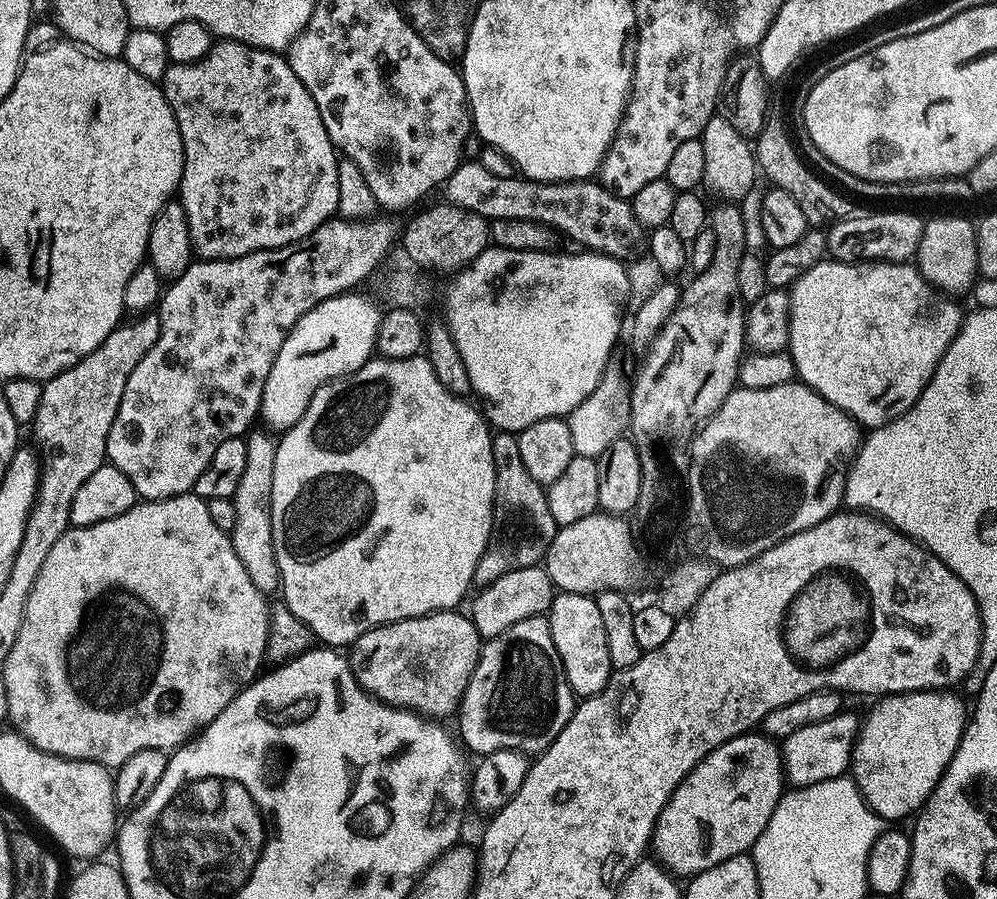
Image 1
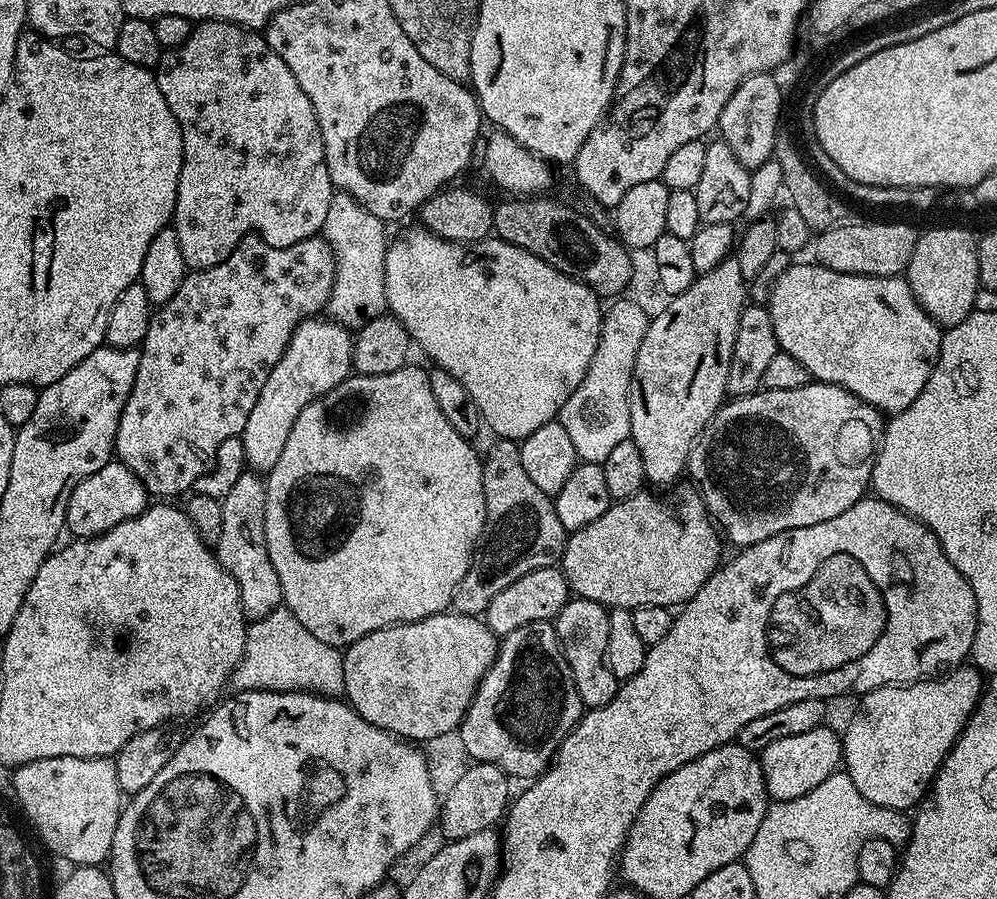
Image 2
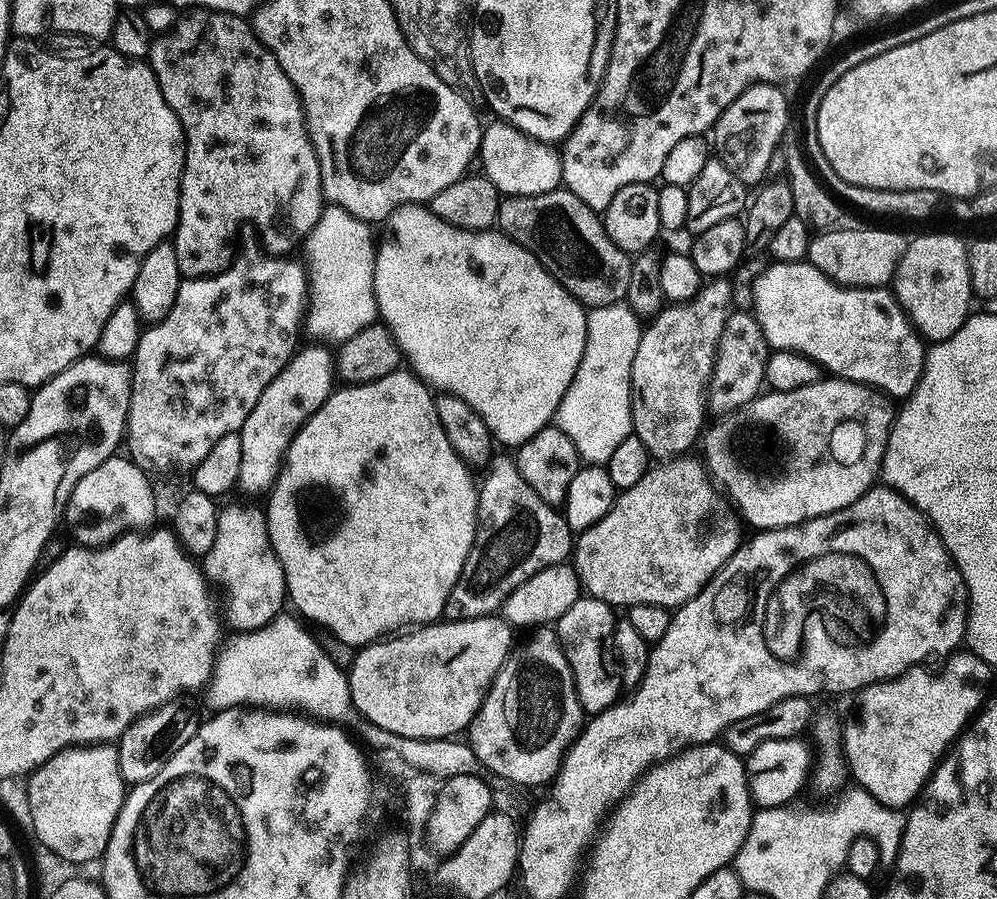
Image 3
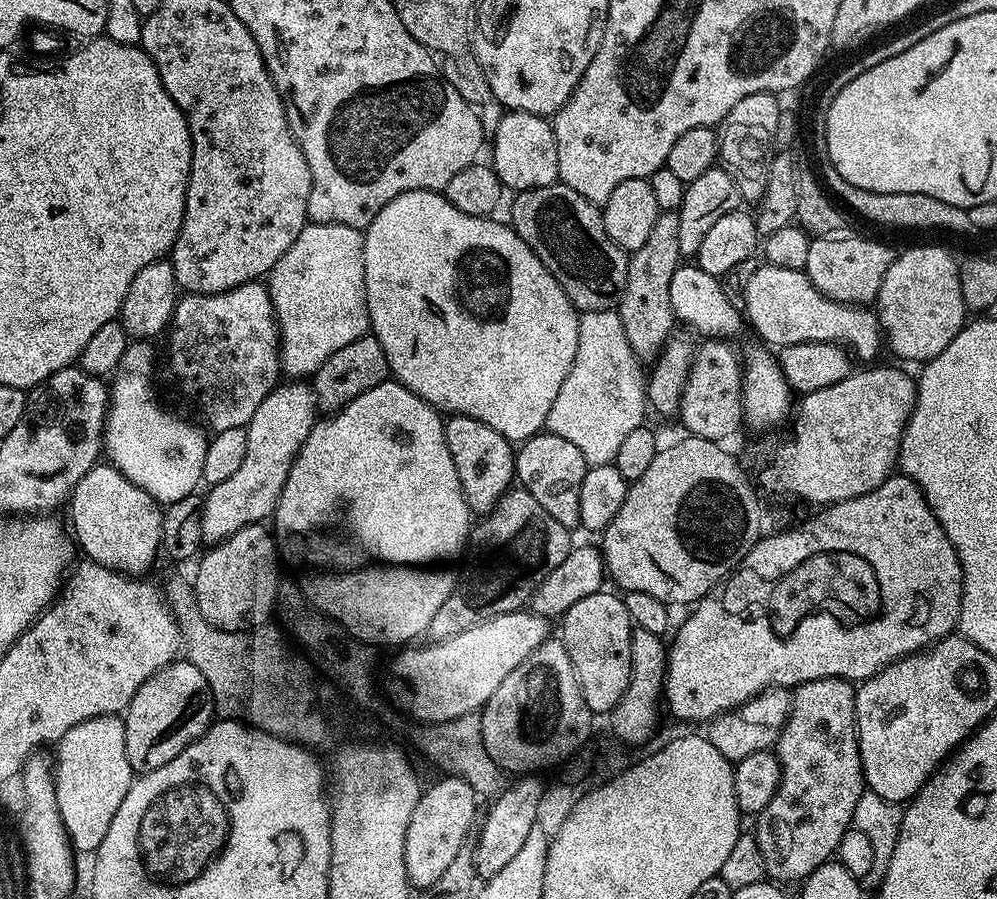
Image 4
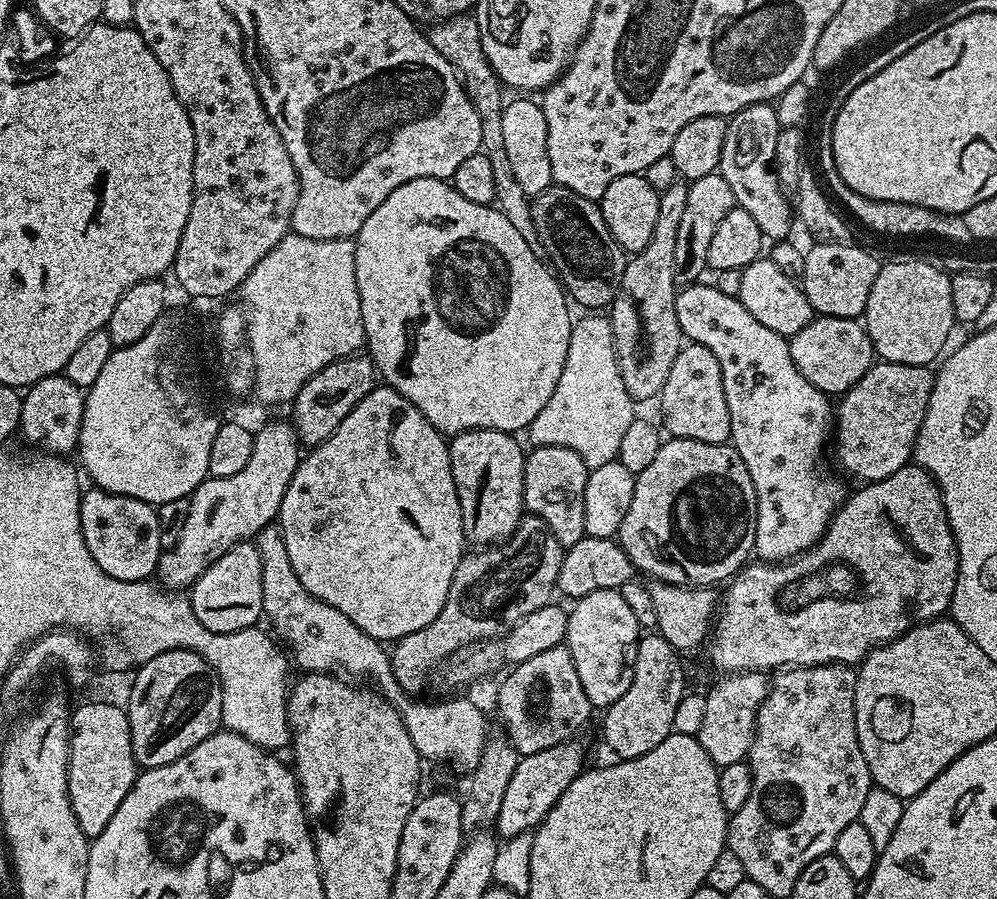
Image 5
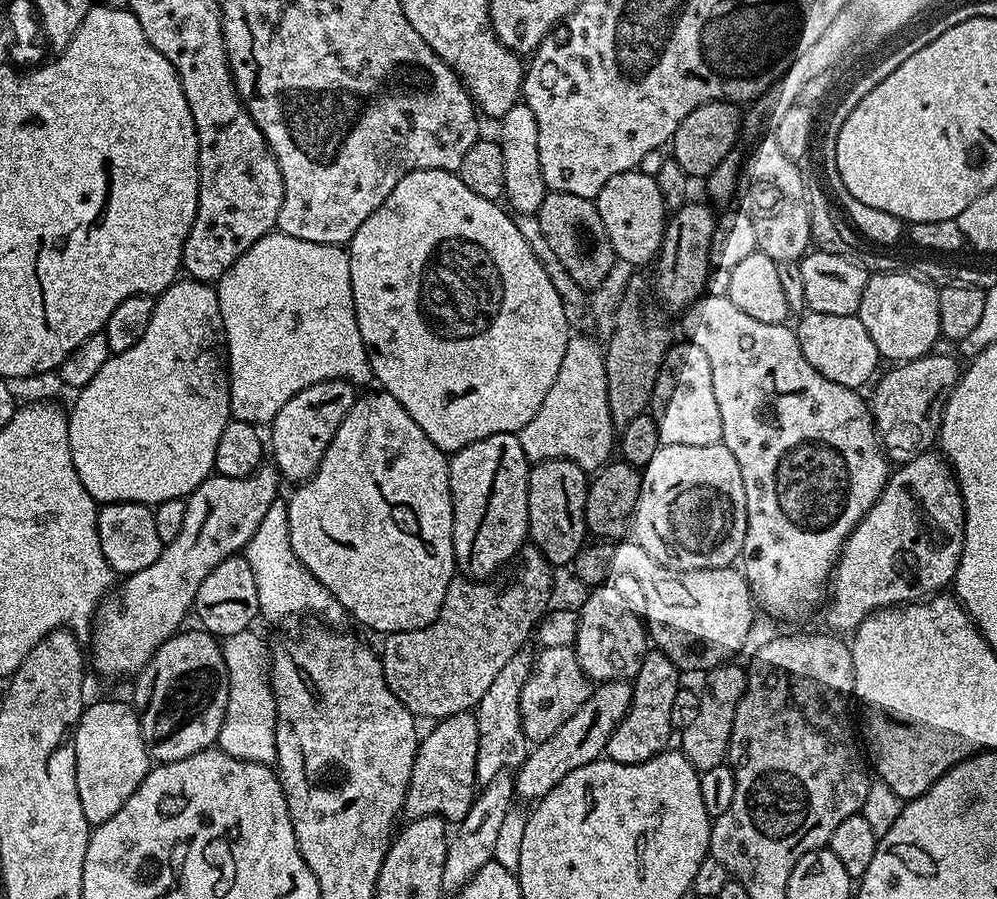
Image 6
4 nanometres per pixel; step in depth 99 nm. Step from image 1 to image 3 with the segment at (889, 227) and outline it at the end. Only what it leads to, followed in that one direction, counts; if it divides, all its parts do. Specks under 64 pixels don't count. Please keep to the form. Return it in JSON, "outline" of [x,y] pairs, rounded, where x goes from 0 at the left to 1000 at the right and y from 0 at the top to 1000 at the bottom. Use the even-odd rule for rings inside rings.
{"outline":[[[838,254],[835,258],[822,258],[815,261],[814,268],[810,271],[809,293],[815,294],[828,309],[832,309],[841,317],[848,320],[885,320],[896,315],[899,297],[909,283],[912,264],[906,263],[903,258],[894,258],[891,254]]]}

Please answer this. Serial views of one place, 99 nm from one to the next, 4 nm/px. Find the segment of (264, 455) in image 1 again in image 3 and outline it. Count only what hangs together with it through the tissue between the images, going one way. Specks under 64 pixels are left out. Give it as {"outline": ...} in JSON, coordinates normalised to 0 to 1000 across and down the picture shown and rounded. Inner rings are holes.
{"outline":[[[229,565],[224,566],[221,570],[219,576],[219,594],[215,594],[215,607],[211,607],[211,612],[203,621],[203,635],[205,637],[205,644],[214,655],[217,654],[225,662],[225,685],[223,690],[226,695],[229,694],[233,697],[233,701],[237,703],[250,703],[251,701],[259,701],[263,696],[267,696],[271,693],[276,685],[282,684],[284,672],[287,672],[287,655],[285,653],[285,640],[283,638],[283,630],[279,625],[279,621],[275,616],[275,607],[271,603],[271,594],[269,593],[269,576],[264,568],[261,570],[257,565]]]}

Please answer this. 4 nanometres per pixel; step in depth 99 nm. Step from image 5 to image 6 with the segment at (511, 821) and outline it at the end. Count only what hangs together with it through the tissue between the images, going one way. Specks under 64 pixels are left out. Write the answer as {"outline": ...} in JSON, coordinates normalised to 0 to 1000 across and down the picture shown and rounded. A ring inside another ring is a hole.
{"outline":[[[613,756],[607,761],[599,760],[595,764],[592,776],[584,781],[580,794],[571,799],[561,812],[548,825],[537,829],[531,835],[525,850],[516,859],[516,881],[531,892],[543,890],[572,857],[580,857],[580,852],[588,852],[594,845],[601,845],[607,840],[612,816],[624,803],[634,783],[634,761],[629,756]]]}

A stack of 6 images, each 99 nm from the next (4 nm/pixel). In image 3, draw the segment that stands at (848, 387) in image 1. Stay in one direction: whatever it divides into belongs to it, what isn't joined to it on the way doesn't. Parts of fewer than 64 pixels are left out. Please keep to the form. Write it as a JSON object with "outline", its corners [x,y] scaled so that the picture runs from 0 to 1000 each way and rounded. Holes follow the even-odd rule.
{"outline":[[[781,291],[771,293],[769,300],[764,305],[760,305],[760,309],[754,316],[754,324],[752,326],[753,346],[758,353],[760,363],[764,367],[764,372],[768,376],[771,388],[783,392],[784,389],[792,389],[799,392],[805,396],[811,396],[813,400],[820,403],[823,410],[827,415],[834,416],[836,419],[845,423],[856,423],[862,427],[869,427],[872,432],[886,434],[892,442],[910,443],[918,433],[919,427],[923,424],[923,417],[927,410],[927,398],[929,395],[929,383],[924,376],[923,372],[912,359],[907,346],[903,343],[898,328],[890,319],[885,320],[848,320],[839,316],[832,309],[828,309],[828,305],[824,305],[824,300],[820,300],[809,291],[788,291],[783,294]]]}

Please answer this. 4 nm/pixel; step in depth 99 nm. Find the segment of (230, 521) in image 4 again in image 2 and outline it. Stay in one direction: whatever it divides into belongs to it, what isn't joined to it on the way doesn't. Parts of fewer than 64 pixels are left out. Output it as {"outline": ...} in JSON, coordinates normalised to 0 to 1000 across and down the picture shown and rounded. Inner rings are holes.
{"outline":[[[310,354],[297,364],[283,398],[279,398],[279,407],[271,412],[271,420],[267,420],[267,429],[263,429],[263,438],[259,438],[259,447],[255,447],[255,456],[251,456],[251,465],[247,465],[247,474],[243,482],[245,511],[258,526],[272,525],[279,509],[283,509],[287,487],[291,487],[291,478],[295,478],[295,469],[299,469],[299,461],[303,461],[303,456],[314,449],[319,442],[326,440],[328,436],[335,434],[335,429],[349,422],[354,413],[354,390],[354,370],[332,354]]]}

